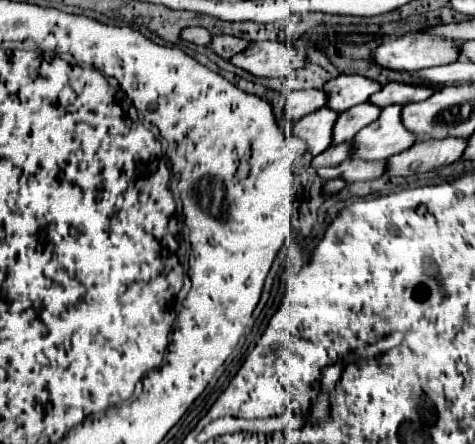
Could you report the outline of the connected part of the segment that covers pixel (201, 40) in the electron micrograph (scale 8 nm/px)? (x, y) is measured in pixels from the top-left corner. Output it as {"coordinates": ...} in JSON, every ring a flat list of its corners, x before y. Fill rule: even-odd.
{"coordinates":[[185,27,185,31,181,31,181,39,195,45,205,45,205,41,211,39,211,33,203,27]]}

